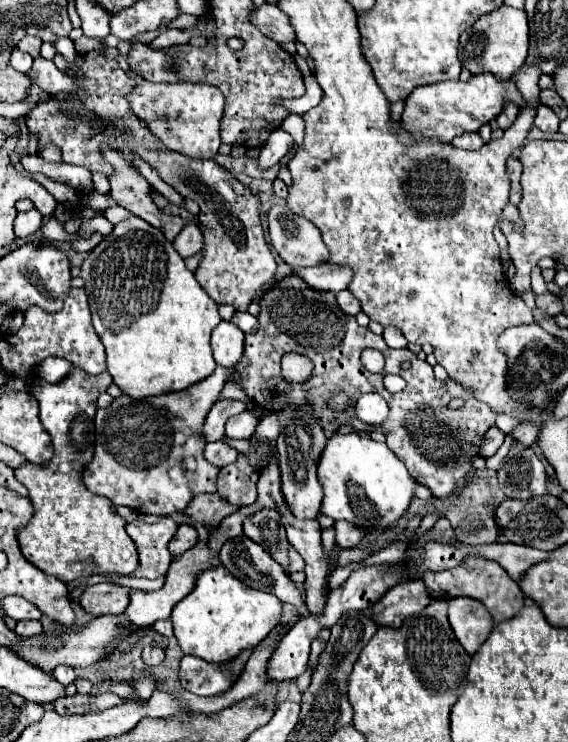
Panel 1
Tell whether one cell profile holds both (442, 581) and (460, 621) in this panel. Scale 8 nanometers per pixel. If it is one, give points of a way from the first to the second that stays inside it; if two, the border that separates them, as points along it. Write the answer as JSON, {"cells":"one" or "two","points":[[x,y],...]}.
{"cells":"two","points":[[448,601],[448,599],[456,597],[474,598],[487,607],[496,625]]}

